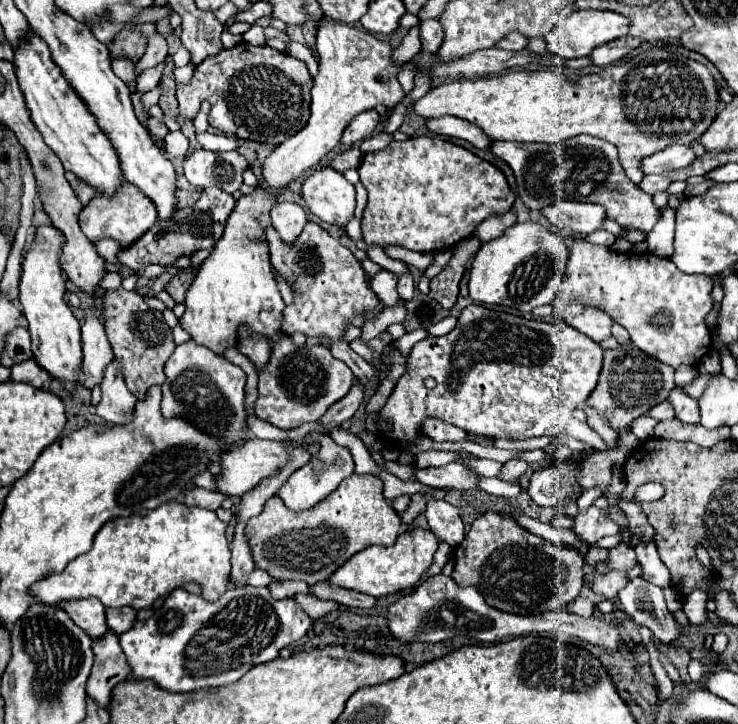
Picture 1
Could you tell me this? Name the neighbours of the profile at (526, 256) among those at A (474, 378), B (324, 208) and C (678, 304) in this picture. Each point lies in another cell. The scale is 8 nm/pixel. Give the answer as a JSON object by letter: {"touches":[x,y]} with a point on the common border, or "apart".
{"A":{"touches":[481,304]},"B":"apart","C":{"touches":[564,270]}}

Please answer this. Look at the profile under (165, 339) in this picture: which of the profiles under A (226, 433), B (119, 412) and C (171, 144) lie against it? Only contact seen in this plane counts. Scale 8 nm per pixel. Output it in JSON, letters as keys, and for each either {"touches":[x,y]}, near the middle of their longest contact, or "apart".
{"A":{"touches":[164,364]},"B":{"touches":[124,380]},"C":"apart"}

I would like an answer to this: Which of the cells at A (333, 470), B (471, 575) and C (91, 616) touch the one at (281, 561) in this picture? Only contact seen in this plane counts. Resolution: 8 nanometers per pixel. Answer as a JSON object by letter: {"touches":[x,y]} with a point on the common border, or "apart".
{"A":{"touches":[313,505]},"B":"apart","C":"apart"}

